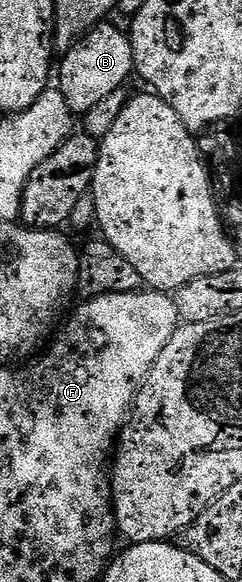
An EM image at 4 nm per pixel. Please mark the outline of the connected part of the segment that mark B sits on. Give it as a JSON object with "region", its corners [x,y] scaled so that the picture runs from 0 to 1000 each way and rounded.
{"region":[[[434,36],[397,41],[360,60],[314,69],[260,89],[264,103],[244,103],[240,155],[306,194],[351,194],[438,170],[455,162],[517,148],[529,134],[550,134],[545,70],[463,41]]]}

